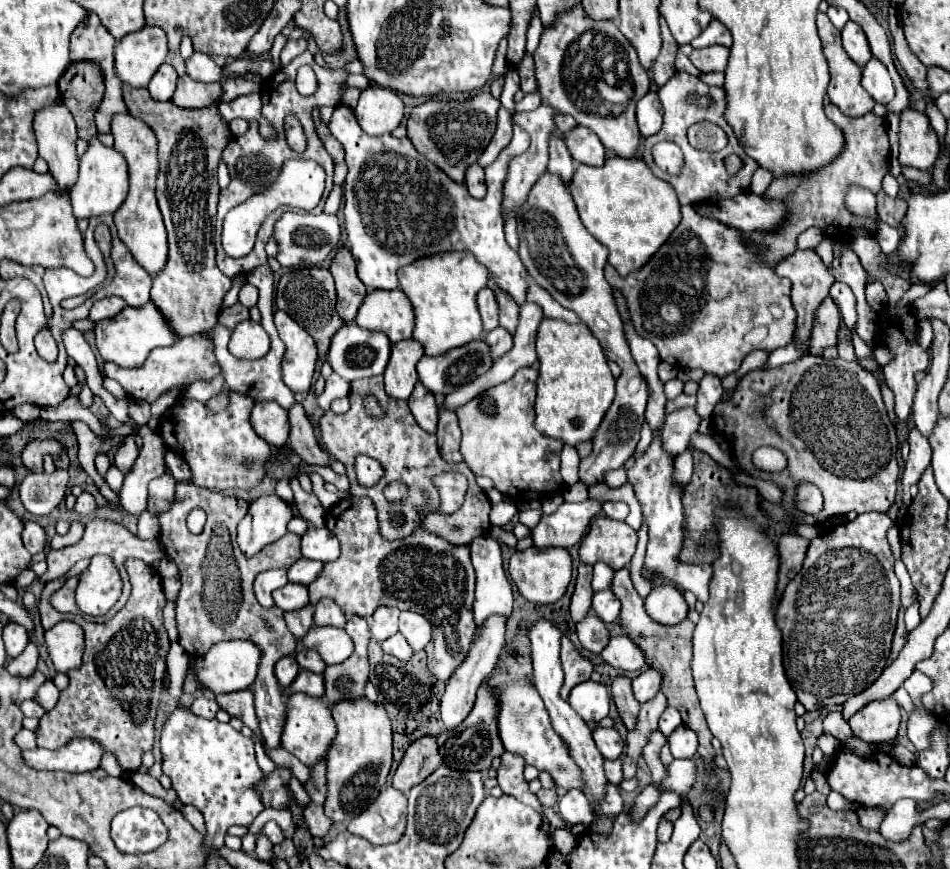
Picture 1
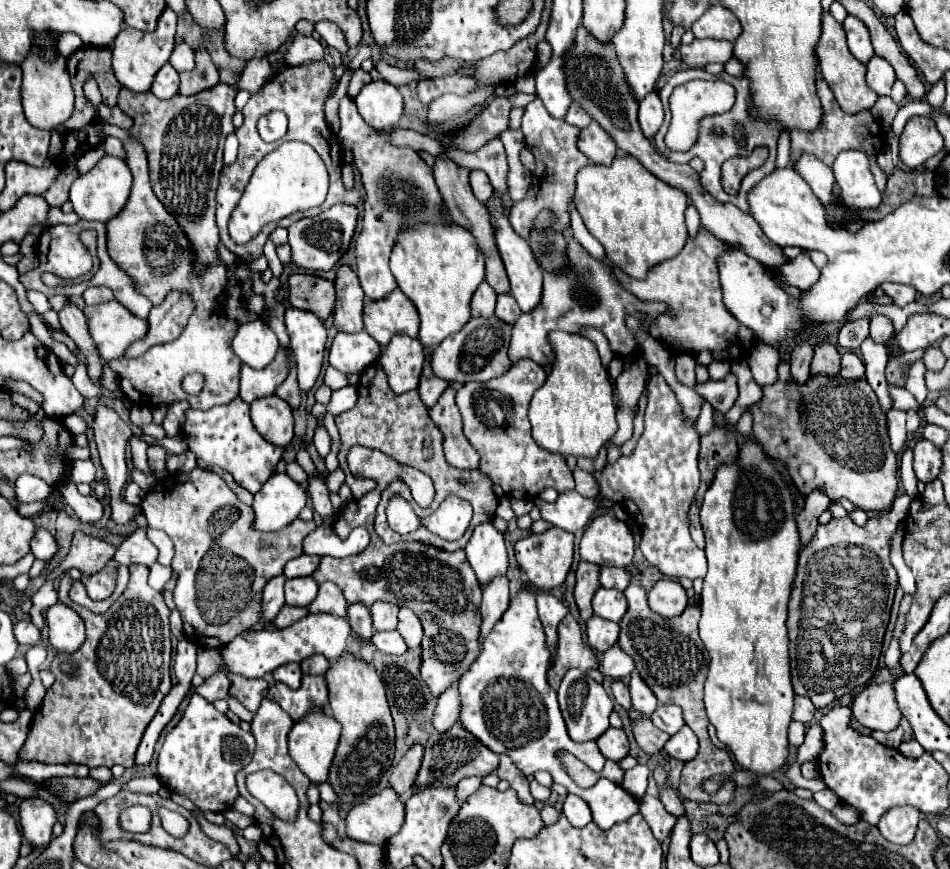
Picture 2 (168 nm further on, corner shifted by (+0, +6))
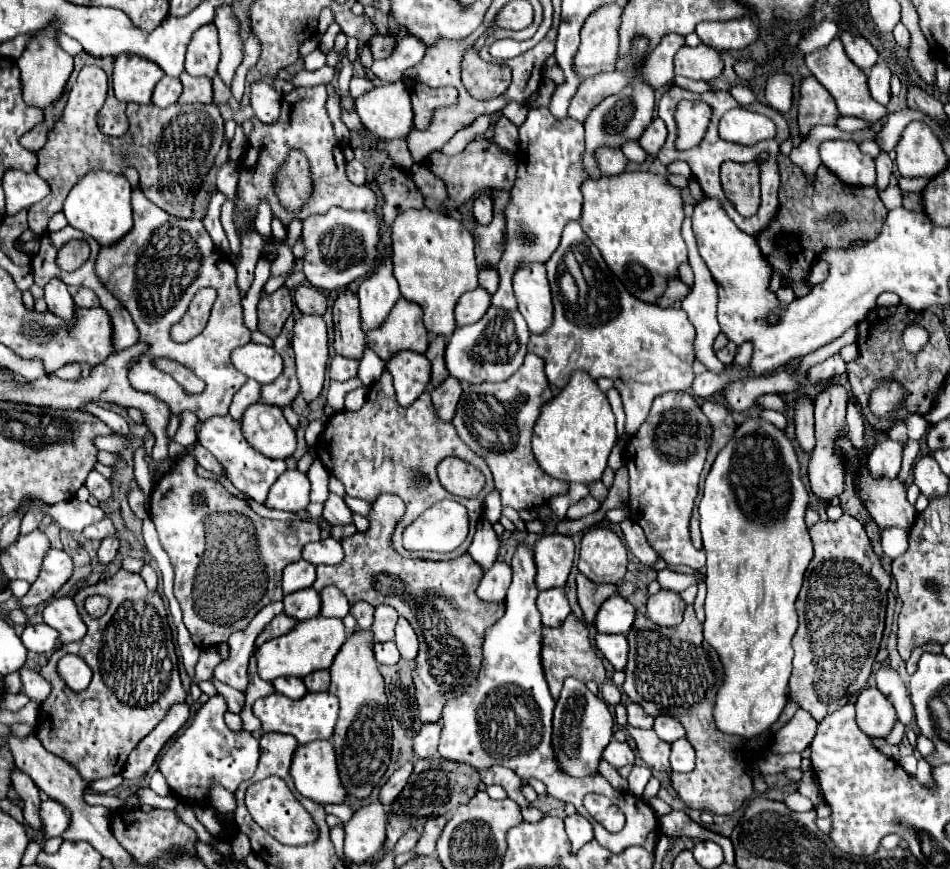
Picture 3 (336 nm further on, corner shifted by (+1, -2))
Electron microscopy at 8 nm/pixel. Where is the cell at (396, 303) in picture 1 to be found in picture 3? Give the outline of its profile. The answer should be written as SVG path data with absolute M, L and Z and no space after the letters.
M400 298L390 310L390 316L386 316L386 320L374 328L374 332L366 332L366 340L368 348L382 360L388 360L400 350L424 354L428 348L428 332L422 324L422 308Z

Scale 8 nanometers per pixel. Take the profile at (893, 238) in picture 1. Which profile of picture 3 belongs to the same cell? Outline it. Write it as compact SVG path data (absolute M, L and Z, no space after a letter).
M826 140L820 144L822 164L830 168L844 184L872 186L876 182L874 158L864 154L856 142Z

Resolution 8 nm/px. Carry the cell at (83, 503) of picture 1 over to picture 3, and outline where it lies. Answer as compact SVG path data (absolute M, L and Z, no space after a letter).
M110 518L100 520L98 524L90 524L90 526L84 528L84 536L86 536L88 540L102 540L102 538L106 538L106 536L112 536L114 532L116 532L116 528L114 528L114 524L110 522Z

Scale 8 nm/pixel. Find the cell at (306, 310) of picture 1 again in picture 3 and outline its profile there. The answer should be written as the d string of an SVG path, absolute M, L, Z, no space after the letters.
M296 286L294 300L296 300L296 306L302 314L324 316L324 312L326 312L326 296L318 288Z

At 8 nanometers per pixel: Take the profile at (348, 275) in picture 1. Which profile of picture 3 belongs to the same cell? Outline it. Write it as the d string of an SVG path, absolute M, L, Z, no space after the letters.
M344 290L338 294L332 306L332 316L336 330L336 340L334 340L336 354L360 360L366 350L366 334L362 332L358 298L352 290Z

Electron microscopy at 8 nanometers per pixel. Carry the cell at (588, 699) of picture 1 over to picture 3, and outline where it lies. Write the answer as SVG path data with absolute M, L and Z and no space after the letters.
M566 678L554 708L554 736L552 736L552 744L562 770L566 770L572 776L586 776L598 772L602 750L612 740L612 732L614 718L604 700L594 696L580 680Z

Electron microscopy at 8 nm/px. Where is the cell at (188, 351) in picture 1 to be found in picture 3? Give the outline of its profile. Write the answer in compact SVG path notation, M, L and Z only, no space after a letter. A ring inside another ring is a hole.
M140 186L132 190L132 210L134 228L122 240L118 240L118 244L100 248L96 258L96 274L100 276L102 284L122 302L124 308L128 308L140 330L140 340L150 344L150 350L144 354L144 358L140 358L140 362L130 368L130 384L138 392L152 394L160 402L168 404L172 414L192 410L200 420L224 416L228 414L232 396L248 380L232 366L230 352L250 342L252 334L244 326L244 312L240 304L242 296L236 286L236 268L214 246L200 220L182 220L166 214L144 198ZM200 288L214 288L218 292L210 322L202 334L184 344L178 344L170 338L170 328L182 320L190 300ZM156 358L172 358L184 368L192 370L200 380L204 380L206 390L198 396L184 394L170 374L156 368Z

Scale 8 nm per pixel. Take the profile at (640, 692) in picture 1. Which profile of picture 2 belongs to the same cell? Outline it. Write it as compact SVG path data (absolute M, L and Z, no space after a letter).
M633 672L629 676L629 688L631 688L631 710L637 710L645 716L651 716L653 710L657 708L657 700L649 692L647 684L643 684L643 680L639 680L637 672Z

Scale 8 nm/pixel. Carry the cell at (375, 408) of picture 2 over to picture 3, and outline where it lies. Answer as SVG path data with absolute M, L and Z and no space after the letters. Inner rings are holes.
M384 372L380 376L380 380L368 388L366 404L358 412L340 410L328 418L326 430L322 432L322 436L316 444L316 456L322 460L326 470L344 484L348 496L360 498L360 500L372 504L380 494L390 492L404 500L406 514L394 528L392 548L398 550L400 556L408 556L408 558L450 560L450 558L462 556L468 550L468 544L472 542L478 520L482 518L484 498L486 498L486 494L490 494L494 490L494 480L492 480L492 474L490 474L486 462L478 454L474 454L470 448L466 448L466 444L462 444L452 422L442 422L436 418L434 406L430 402L430 392L422 392L422 396L414 404L404 408L396 402L392 376L388 372ZM448 456L456 456L456 458L464 460L466 464L472 464L486 476L486 486L474 500L454 496L454 494L446 492L444 486L438 482L436 466L438 466L438 462L442 462ZM444 498L456 498L460 504L464 504L468 508L470 536L466 538L464 546L460 546L460 550L454 550L448 554L404 550L402 530L410 522L414 522L426 508L434 506L438 500L444 500Z

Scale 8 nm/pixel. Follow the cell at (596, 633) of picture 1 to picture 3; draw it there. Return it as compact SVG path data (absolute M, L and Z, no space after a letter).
M596 634L596 648L602 652L602 656L616 668L622 670L626 666L626 654L628 654L628 642L624 634Z

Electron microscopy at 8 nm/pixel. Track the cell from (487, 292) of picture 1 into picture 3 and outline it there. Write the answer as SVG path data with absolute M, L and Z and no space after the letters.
M476 288L472 292L466 292L458 300L458 306L456 306L456 322L458 322L458 326L478 322L488 312L490 306L492 306L492 298L484 288Z

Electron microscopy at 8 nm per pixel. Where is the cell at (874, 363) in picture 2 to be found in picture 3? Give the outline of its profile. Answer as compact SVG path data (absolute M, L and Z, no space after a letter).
M894 420L892 422L892 426L890 426L890 430L886 432L892 440L902 440L902 444L906 444L906 426L904 426L904 422L900 422L900 420Z

